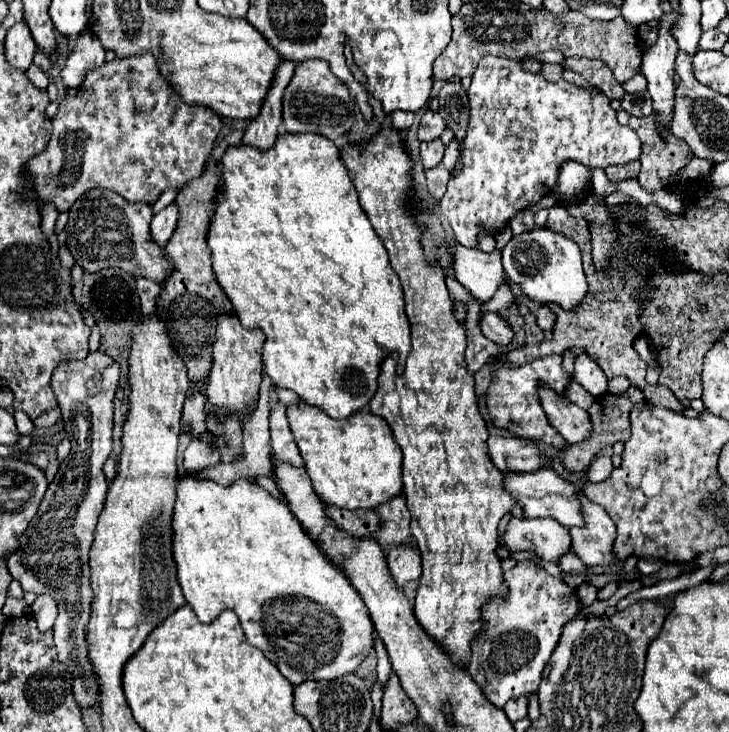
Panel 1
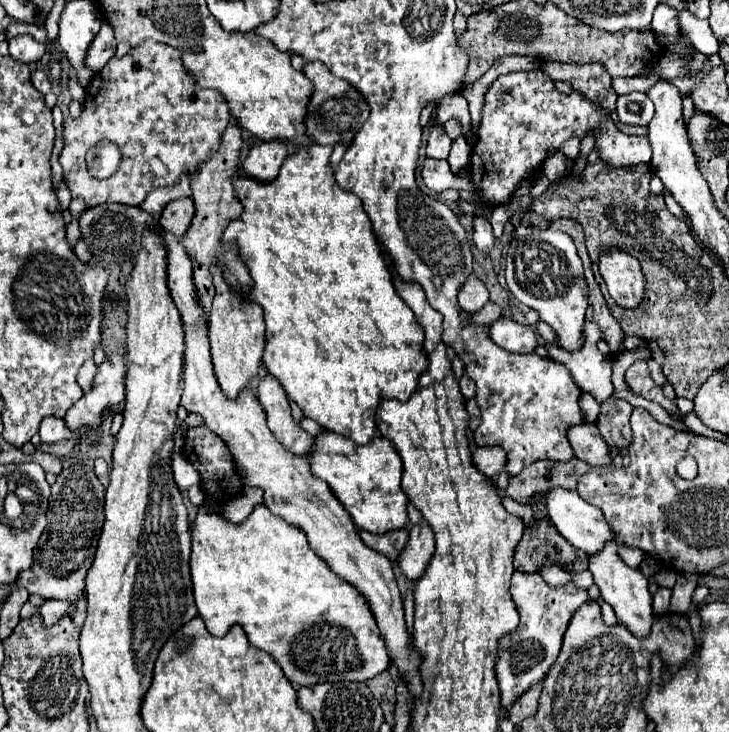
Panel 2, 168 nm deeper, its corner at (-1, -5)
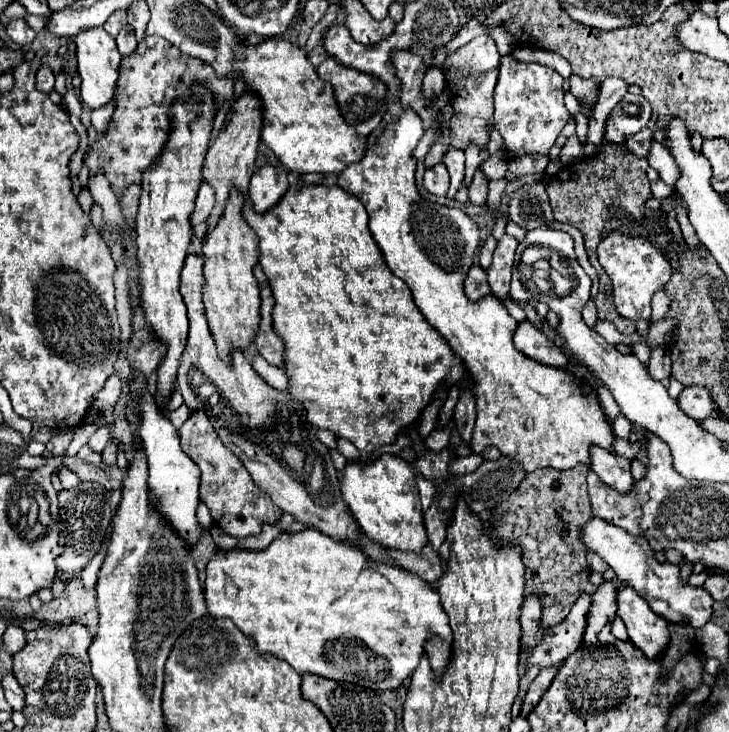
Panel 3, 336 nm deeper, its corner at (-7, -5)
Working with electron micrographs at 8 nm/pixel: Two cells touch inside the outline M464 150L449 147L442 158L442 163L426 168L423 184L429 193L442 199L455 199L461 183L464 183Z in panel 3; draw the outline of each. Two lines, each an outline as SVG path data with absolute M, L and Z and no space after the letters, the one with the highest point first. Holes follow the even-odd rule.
M449 147L442 158L442 164L447 168L450 176L450 188L446 198L455 199L461 183L464 183L465 156L464 150Z
M439 163L426 168L423 184L429 193L442 199L446 198L450 188L450 176L444 164Z

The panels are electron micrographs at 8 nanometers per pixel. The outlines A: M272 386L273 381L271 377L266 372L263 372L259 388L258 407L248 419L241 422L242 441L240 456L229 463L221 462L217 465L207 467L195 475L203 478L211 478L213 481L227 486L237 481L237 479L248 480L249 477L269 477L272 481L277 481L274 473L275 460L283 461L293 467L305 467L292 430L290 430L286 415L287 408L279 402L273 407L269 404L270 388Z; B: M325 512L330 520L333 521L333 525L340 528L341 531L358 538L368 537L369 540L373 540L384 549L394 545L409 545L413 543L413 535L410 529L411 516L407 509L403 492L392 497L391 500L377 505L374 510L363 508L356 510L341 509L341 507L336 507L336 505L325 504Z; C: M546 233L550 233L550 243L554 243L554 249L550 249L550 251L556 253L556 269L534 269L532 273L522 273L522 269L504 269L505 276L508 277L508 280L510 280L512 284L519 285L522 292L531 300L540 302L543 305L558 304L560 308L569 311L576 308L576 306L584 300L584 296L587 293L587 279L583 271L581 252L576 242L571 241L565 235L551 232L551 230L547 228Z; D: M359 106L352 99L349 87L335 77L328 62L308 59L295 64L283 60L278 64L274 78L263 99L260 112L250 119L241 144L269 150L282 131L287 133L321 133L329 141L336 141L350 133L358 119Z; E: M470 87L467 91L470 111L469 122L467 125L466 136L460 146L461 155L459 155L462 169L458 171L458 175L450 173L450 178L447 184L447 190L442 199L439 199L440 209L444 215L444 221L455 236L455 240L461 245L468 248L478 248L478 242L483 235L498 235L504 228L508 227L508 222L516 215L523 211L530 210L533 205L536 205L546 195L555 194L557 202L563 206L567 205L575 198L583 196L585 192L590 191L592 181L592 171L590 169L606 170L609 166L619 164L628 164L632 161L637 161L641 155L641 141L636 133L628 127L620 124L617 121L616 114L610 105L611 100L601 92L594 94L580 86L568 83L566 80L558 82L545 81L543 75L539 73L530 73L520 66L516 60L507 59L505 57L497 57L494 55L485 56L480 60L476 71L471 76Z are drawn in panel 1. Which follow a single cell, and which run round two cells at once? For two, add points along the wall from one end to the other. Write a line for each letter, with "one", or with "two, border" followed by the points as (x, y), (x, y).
A: two, border (272, 407), (269, 410), (268, 432), (270, 448), (275, 459)
B: two, border (374, 510), (380, 522), (375, 531), (367, 536)
C: one
D: two, border (295, 64), (291, 79), (283, 91), (281, 101), (282, 130)
E: two, border (590, 168), (581, 162), (566, 160), (559, 167), (559, 174), (553, 193)

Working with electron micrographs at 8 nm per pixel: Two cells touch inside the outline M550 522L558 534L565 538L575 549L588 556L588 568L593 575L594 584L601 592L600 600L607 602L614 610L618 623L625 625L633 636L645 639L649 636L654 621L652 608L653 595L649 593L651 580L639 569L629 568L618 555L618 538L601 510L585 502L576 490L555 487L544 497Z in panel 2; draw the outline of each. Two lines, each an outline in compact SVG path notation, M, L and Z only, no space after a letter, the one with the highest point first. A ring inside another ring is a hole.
M555 487L545 495L544 503L550 522L555 525L558 534L573 545L575 549L585 552L588 557L599 554L608 542L618 542L615 531L612 530L601 510L592 506L589 502L585 502L576 490Z
M608 542L599 554L589 556L588 568L593 575L594 584L601 592L600 600L611 606L618 623L625 625L633 636L645 639L649 636L654 621L653 595L649 593L651 580L647 579L639 569L629 568L621 560L617 553L618 544L619 542Z

